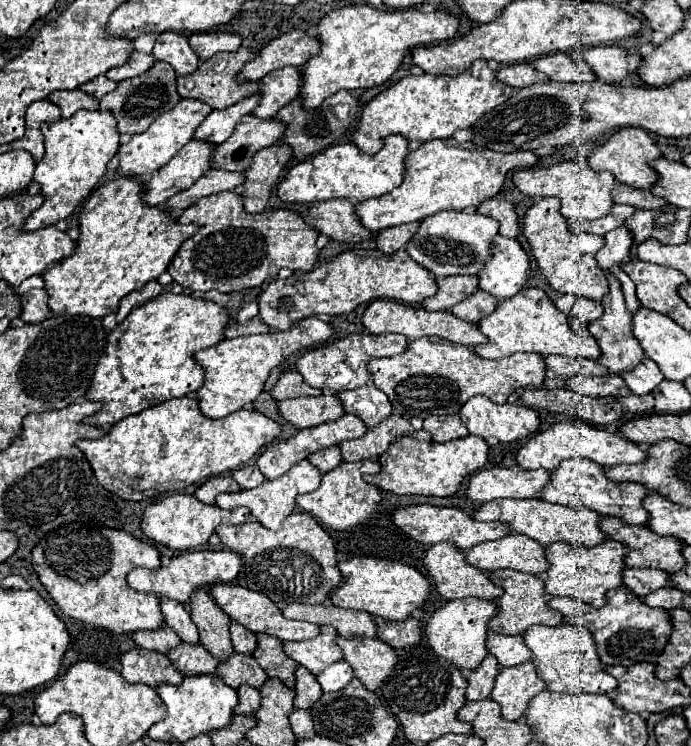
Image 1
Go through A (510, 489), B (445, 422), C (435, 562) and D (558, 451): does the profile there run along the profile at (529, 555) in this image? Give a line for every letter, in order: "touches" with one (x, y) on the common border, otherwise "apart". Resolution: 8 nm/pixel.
A: apart
B: apart
C: touches (473, 566)
D: apart

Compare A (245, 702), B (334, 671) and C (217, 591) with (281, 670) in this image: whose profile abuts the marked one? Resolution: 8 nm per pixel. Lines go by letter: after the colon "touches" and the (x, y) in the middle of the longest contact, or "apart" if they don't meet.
A: apart
B: apart
C: touches (270, 635)

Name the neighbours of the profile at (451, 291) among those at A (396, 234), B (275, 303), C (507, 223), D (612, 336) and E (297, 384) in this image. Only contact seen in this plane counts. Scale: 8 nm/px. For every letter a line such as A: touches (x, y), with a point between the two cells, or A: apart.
A: apart
B: touches (434, 293)
C: apart
D: apart
E: apart

